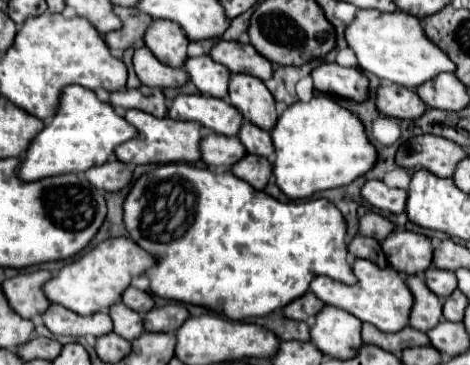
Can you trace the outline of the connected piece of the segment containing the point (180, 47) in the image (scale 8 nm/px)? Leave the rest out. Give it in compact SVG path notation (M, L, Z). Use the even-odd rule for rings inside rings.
M155 19L147 27L143 43L165 65L183 67L183 61L187 59L187 43L189 43L189 39L181 31L181 27L177 23L173 23L173 21Z

